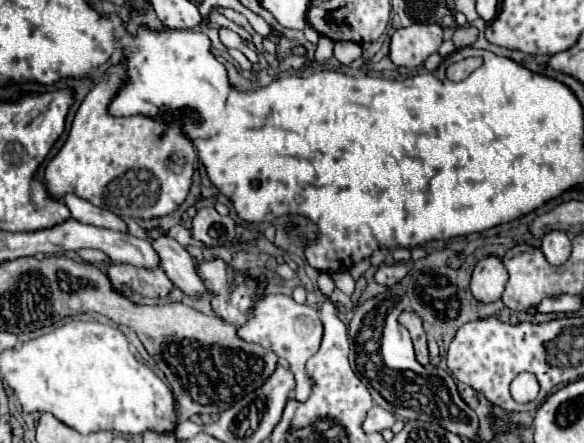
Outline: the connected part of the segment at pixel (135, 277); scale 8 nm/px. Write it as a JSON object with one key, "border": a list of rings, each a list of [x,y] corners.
{"border":[[[108,261],[108,277],[110,285],[122,297],[132,297],[132,293],[140,293],[144,297],[166,297],[172,293],[174,283],[166,277],[166,273],[158,269],[138,269],[134,265],[122,265]]]}

